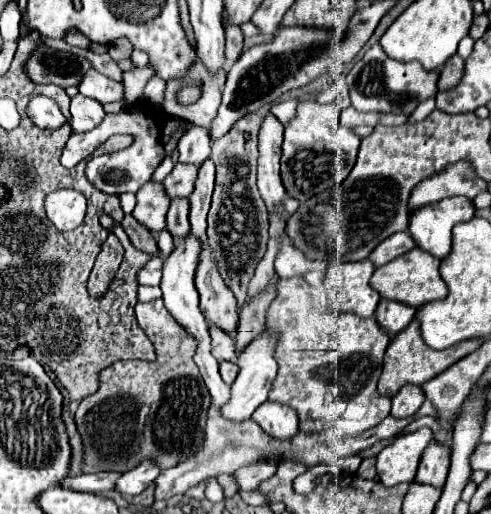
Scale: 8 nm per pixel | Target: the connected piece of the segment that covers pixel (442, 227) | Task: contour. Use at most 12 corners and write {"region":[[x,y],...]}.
{"region":[[461,196],[413,212],[409,232],[419,248],[443,260],[453,226],[475,206]]}

